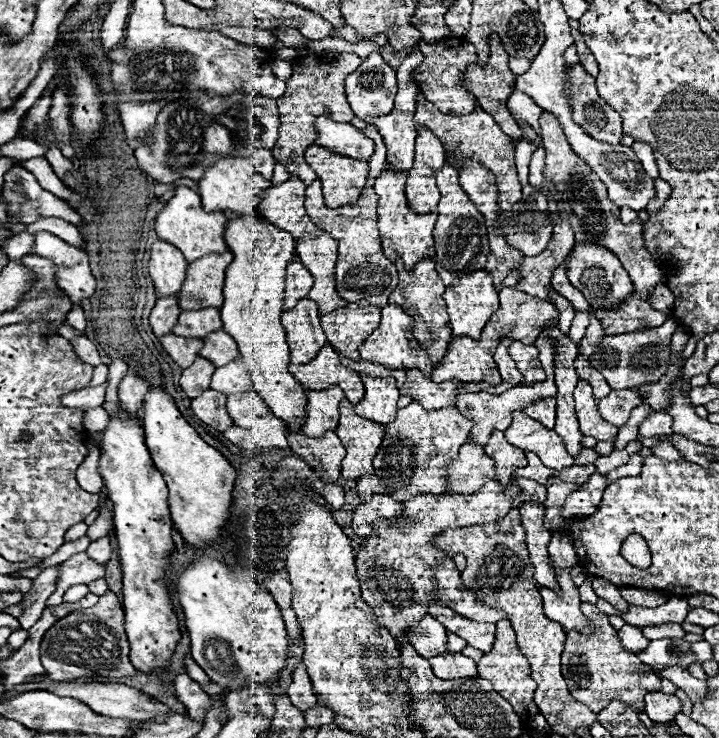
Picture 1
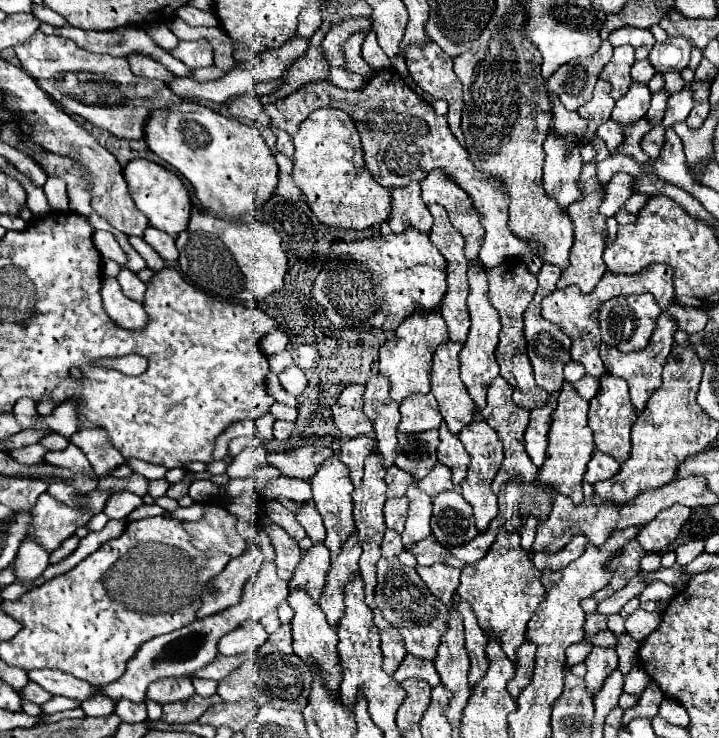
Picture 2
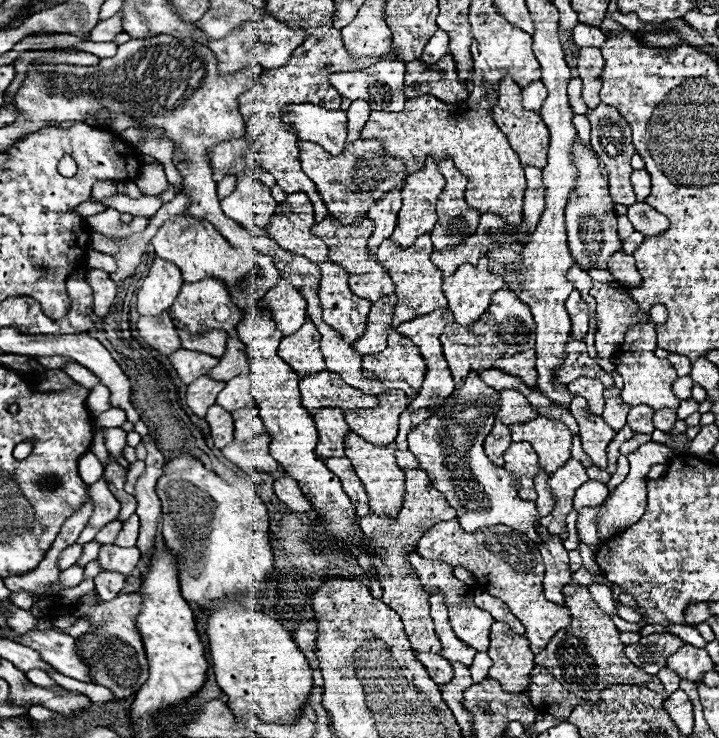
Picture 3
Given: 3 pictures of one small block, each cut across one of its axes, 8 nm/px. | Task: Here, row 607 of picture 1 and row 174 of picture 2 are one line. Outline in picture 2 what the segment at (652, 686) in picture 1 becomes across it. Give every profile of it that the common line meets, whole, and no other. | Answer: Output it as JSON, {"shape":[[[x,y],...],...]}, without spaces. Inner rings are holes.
{"shape":[[[588,162],[582,168],[580,174],[580,186],[582,186],[582,200],[574,202],[566,208],[572,224],[574,224],[574,246],[570,250],[570,266],[562,272],[556,288],[566,288],[566,286],[578,286],[582,292],[592,292],[602,274],[606,272],[606,264],[602,260],[604,252],[604,242],[606,242],[606,218],[598,212],[598,206],[602,202],[602,186],[598,184],[596,178],[596,162]]]}

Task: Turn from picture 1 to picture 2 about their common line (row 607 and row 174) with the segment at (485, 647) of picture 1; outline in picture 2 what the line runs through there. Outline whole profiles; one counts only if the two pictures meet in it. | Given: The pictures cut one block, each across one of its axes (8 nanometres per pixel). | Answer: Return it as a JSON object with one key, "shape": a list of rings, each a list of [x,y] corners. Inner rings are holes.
{"shape":[[[432,170],[422,182],[422,200],[426,204],[440,204],[450,216],[452,226],[466,240],[466,258],[478,260],[478,250],[484,238],[484,230],[480,226],[480,216],[472,208],[468,194],[458,188],[444,172]]]}

